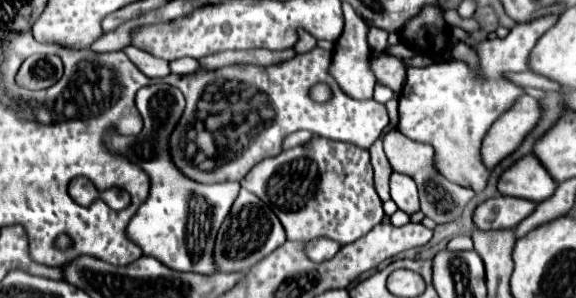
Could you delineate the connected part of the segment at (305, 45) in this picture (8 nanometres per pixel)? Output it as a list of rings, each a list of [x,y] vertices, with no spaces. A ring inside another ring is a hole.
[[[305,31],[301,33],[301,37],[299,37],[299,43],[293,47],[295,49],[295,53],[309,53],[309,51],[313,51],[317,47],[317,39],[311,39],[311,35],[307,35]]]

